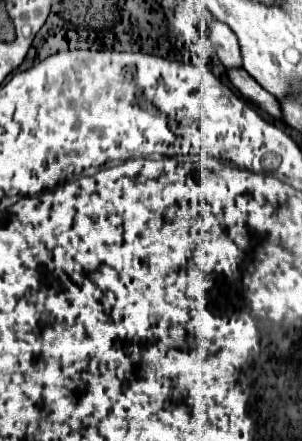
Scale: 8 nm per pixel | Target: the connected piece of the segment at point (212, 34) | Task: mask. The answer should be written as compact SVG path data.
M218 19L208 21L208 39L212 41L214 51L226 69L240 67L240 47L236 43L236 35L228 25Z

